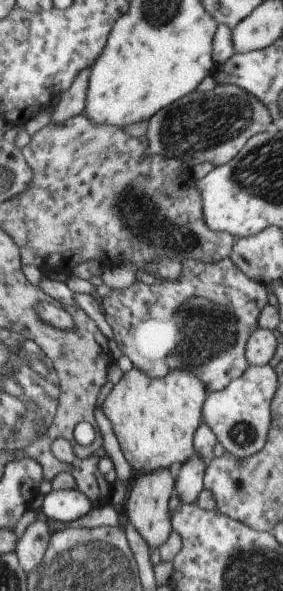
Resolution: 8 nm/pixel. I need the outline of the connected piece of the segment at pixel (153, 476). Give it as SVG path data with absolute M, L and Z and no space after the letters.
M167 469L144 473L130 490L130 496L122 505L123 522L128 522L145 541L150 552L162 546L170 534L170 514L168 514L168 500L175 490L174 478Z

